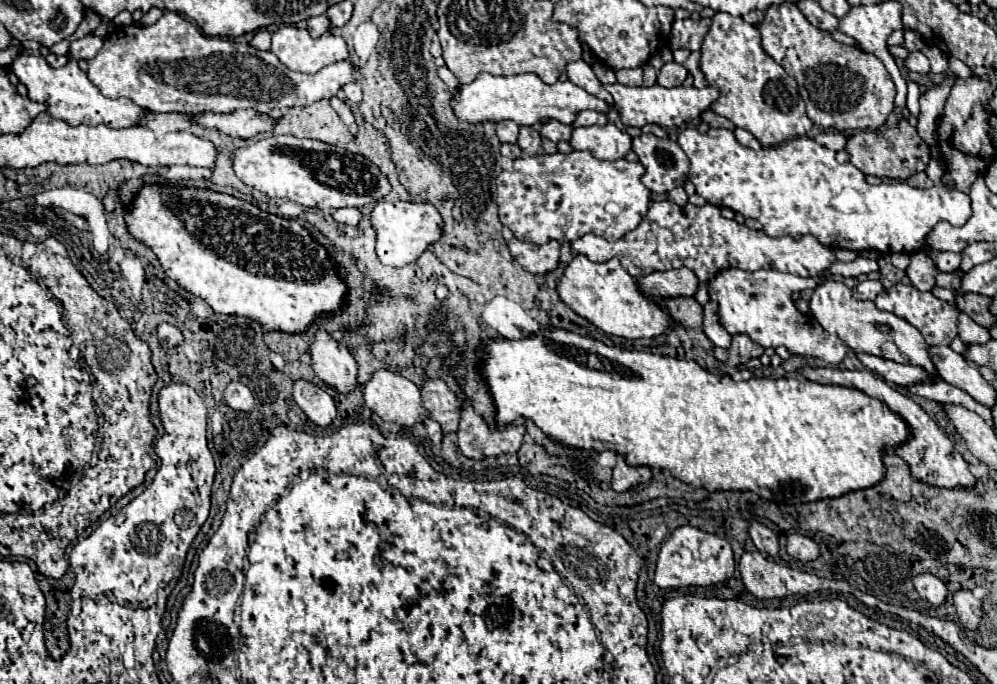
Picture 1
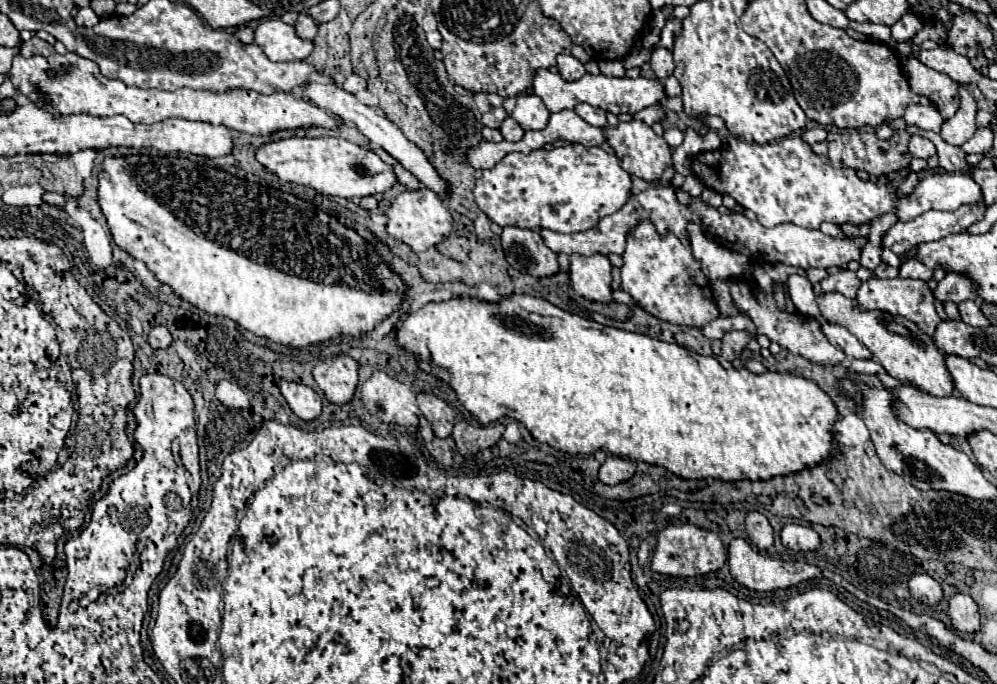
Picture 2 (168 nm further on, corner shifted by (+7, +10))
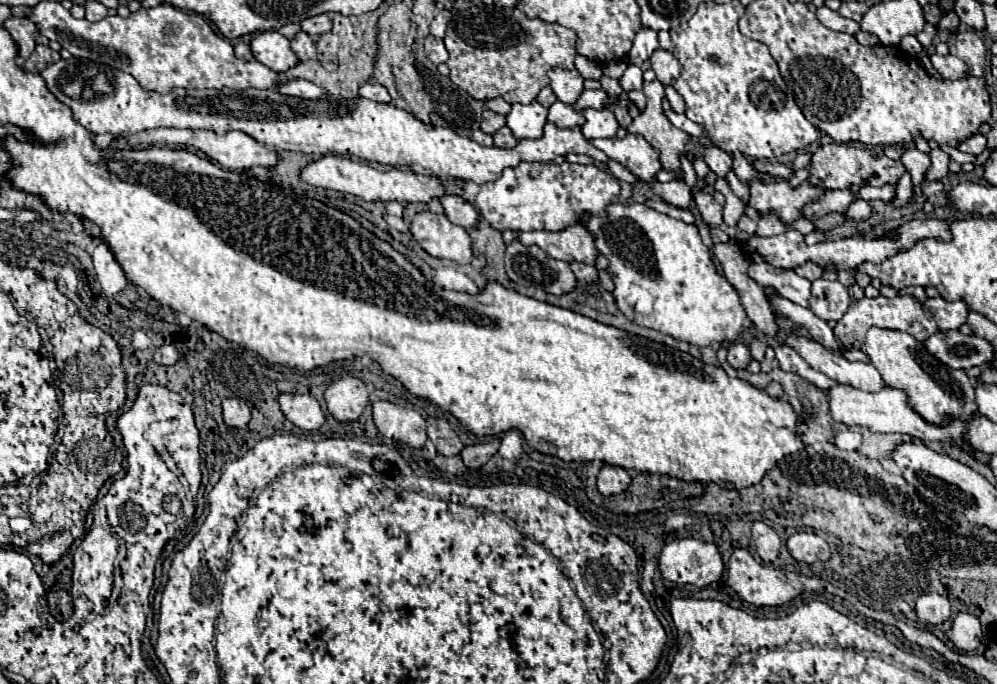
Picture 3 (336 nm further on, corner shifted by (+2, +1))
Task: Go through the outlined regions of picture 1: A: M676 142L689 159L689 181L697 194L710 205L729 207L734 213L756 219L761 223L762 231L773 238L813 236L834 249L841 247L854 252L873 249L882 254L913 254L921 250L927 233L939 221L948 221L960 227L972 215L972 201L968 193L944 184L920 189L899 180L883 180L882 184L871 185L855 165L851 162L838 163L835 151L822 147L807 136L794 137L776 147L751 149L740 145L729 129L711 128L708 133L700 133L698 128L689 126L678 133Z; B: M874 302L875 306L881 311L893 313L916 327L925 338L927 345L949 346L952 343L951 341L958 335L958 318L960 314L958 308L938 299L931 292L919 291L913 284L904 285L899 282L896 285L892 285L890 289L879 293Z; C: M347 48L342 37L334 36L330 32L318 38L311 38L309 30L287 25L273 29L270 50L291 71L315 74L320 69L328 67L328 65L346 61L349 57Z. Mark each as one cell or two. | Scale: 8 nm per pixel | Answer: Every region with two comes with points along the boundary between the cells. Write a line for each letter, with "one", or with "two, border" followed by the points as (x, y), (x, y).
A: one
B: one
C: one

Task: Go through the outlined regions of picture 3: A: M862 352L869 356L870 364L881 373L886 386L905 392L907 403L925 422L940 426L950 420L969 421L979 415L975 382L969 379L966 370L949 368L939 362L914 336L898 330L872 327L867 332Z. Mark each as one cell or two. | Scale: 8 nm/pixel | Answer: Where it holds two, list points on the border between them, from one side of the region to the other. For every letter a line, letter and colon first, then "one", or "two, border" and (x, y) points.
A: one

